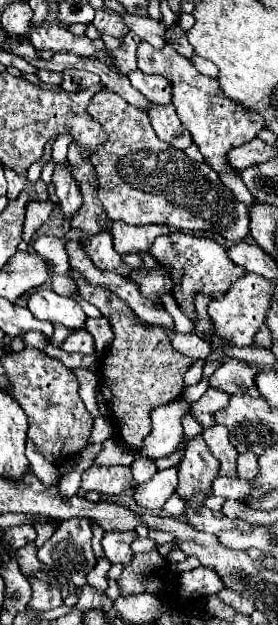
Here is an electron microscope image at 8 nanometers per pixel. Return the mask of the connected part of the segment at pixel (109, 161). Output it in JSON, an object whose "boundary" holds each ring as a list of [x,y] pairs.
{"boundary":[[[111,90],[95,94],[87,110],[107,134],[107,142],[103,142],[103,146],[99,146],[99,150],[91,156],[91,162],[99,178],[99,200],[113,222],[121,220],[125,224],[165,224],[191,234],[217,232],[231,242],[241,242],[249,234],[247,206],[237,200],[233,202],[233,192],[223,186],[221,180],[217,186],[217,172],[211,170],[205,162],[193,162],[183,150],[175,150],[171,144],[159,140],[151,130],[147,112],[127,104]]]}

